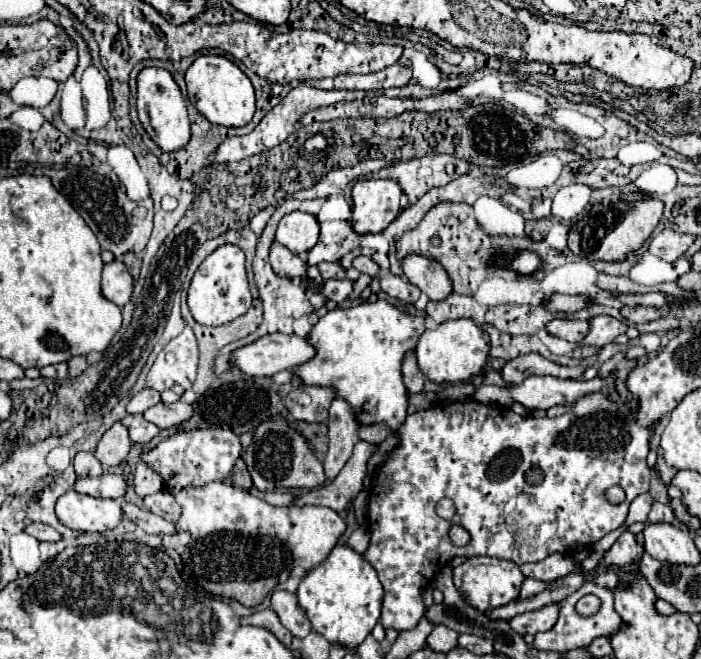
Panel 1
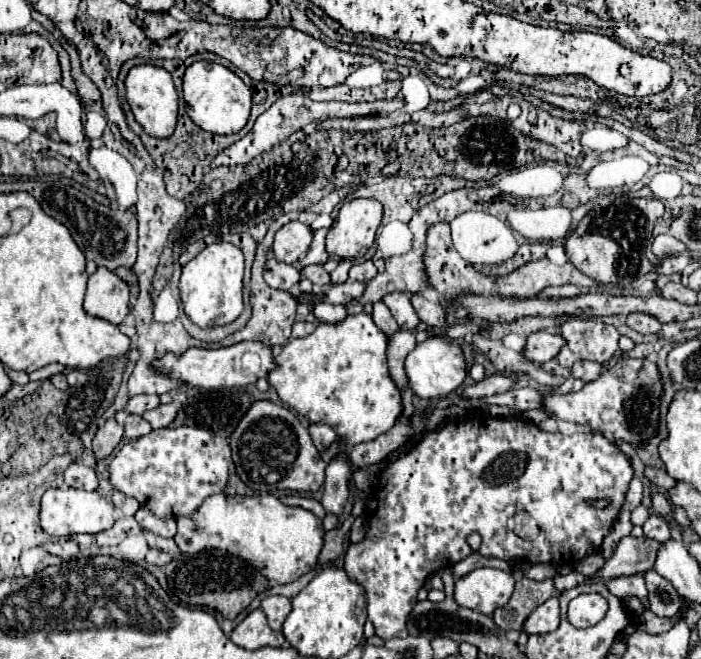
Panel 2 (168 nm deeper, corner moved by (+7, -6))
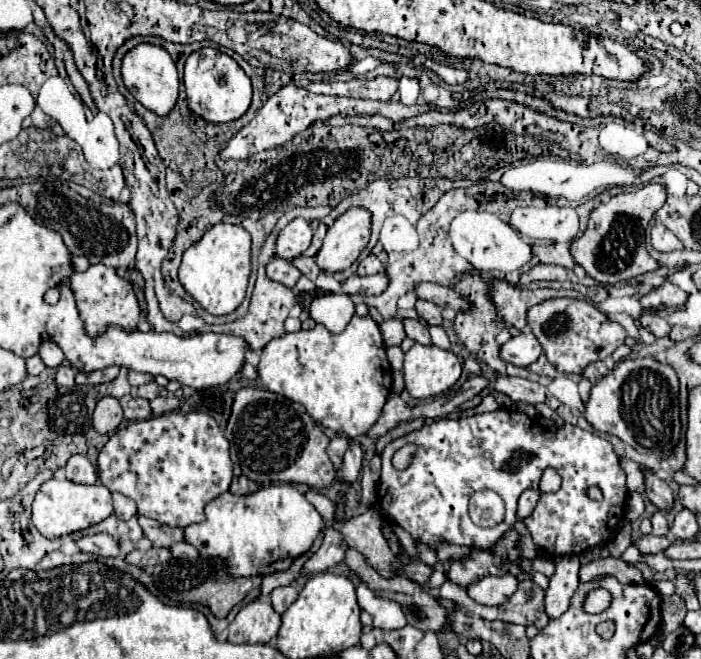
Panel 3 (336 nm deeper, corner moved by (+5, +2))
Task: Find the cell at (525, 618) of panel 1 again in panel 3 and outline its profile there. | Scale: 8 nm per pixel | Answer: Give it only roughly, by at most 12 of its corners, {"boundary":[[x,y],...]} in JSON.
{"boundary":[[576,555],[556,557],[546,613],[560,617],[580,583]]}

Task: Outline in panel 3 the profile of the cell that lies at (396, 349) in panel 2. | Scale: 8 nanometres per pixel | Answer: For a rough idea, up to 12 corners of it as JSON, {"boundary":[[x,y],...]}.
{"boundary":[[388,347],[390,367],[402,369],[404,351],[400,347]]}

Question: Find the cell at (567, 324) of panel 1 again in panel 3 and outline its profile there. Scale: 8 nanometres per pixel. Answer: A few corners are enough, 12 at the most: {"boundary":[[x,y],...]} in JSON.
{"boundary":[[532,333],[500,345],[500,359],[528,367],[542,349]]}

